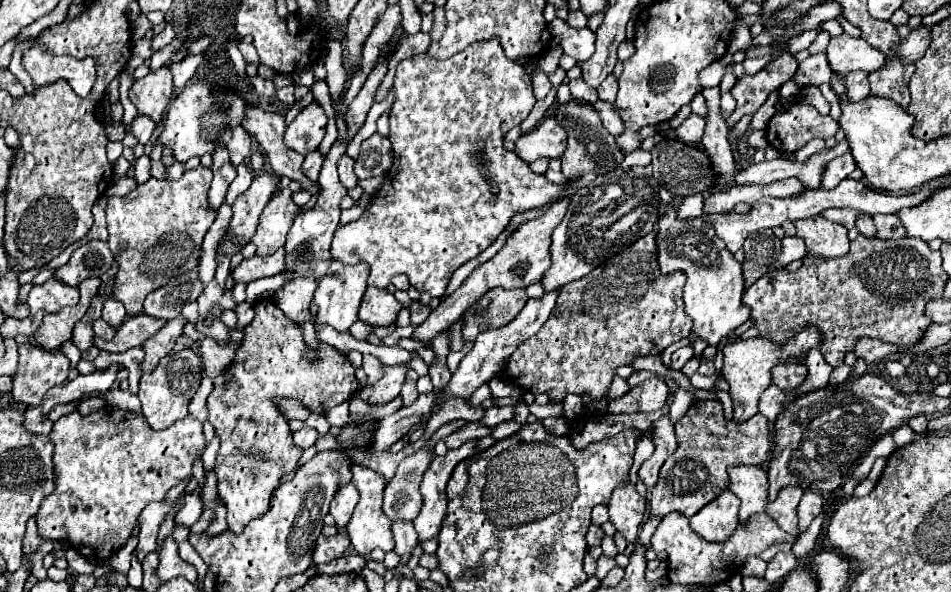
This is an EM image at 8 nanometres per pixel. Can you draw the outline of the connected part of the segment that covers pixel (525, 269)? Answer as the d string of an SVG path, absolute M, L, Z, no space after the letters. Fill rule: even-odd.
M559 199L555 201L549 211L545 215L541 215L539 219L533 219L533 221L527 221L523 225L519 225L513 235L507 239L507 243L503 245L503 249L491 257L487 263L479 265L473 269L473 273L463 281L463 285L451 293L445 301L441 301L441 305L437 309L431 311L431 315L427 317L425 323L421 323L419 327L415 327L415 333L413 333L413 339L419 339L419 341L431 341L439 331L447 329L449 325L453 325L455 321L461 319L463 311L473 303L477 301L487 289L491 287L503 287L503 289L515 289L515 287L527 287L531 283L537 283L541 281L543 273L549 269L551 265L551 255L549 255L549 245L551 245L551 231L561 223L565 211L567 211L567 205L569 205L569 199Z

